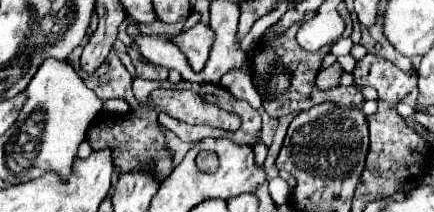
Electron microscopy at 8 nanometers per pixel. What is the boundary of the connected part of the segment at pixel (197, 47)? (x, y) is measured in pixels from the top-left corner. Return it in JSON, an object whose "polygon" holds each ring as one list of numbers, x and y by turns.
{"polygon":[[196,24,186,34,172,36,170,42,174,42,186,54,188,64,192,66,194,72,202,72,208,60,208,50,212,46,212,30,208,26]]}

